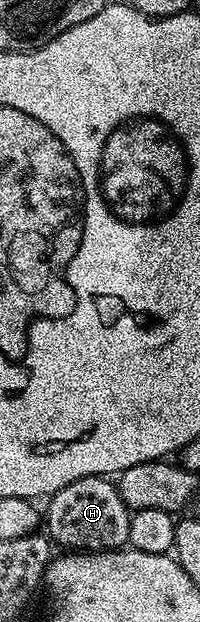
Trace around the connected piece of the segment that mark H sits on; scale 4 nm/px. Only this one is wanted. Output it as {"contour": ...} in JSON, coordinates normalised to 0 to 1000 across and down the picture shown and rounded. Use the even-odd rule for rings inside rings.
{"contour":[[[515,764],[410,767],[330,786],[290,786],[235,804],[230,860],[300,883],[395,883],[405,887],[600,883],[635,875],[650,857],[650,823],[610,805],[575,775]]]}

